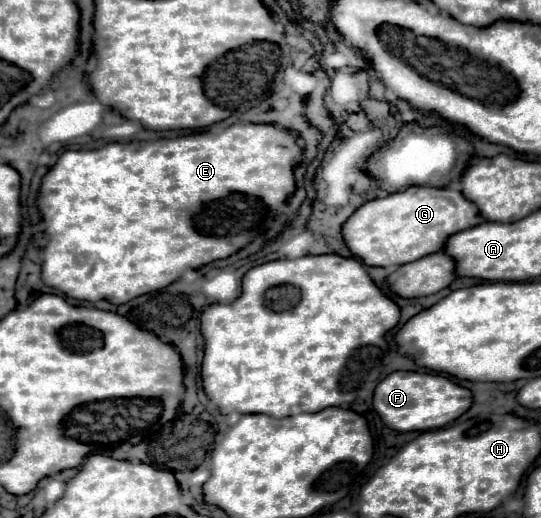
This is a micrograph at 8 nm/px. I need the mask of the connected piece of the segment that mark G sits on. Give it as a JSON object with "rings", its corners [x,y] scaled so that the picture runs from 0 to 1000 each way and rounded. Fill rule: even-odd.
{"rings":[[[754,361],[669,392],[632,434],[640,477],[688,515],[736,515],[784,488],[806,488],[835,450],[891,431],[884,403],[850,373],[806,361]]]}

